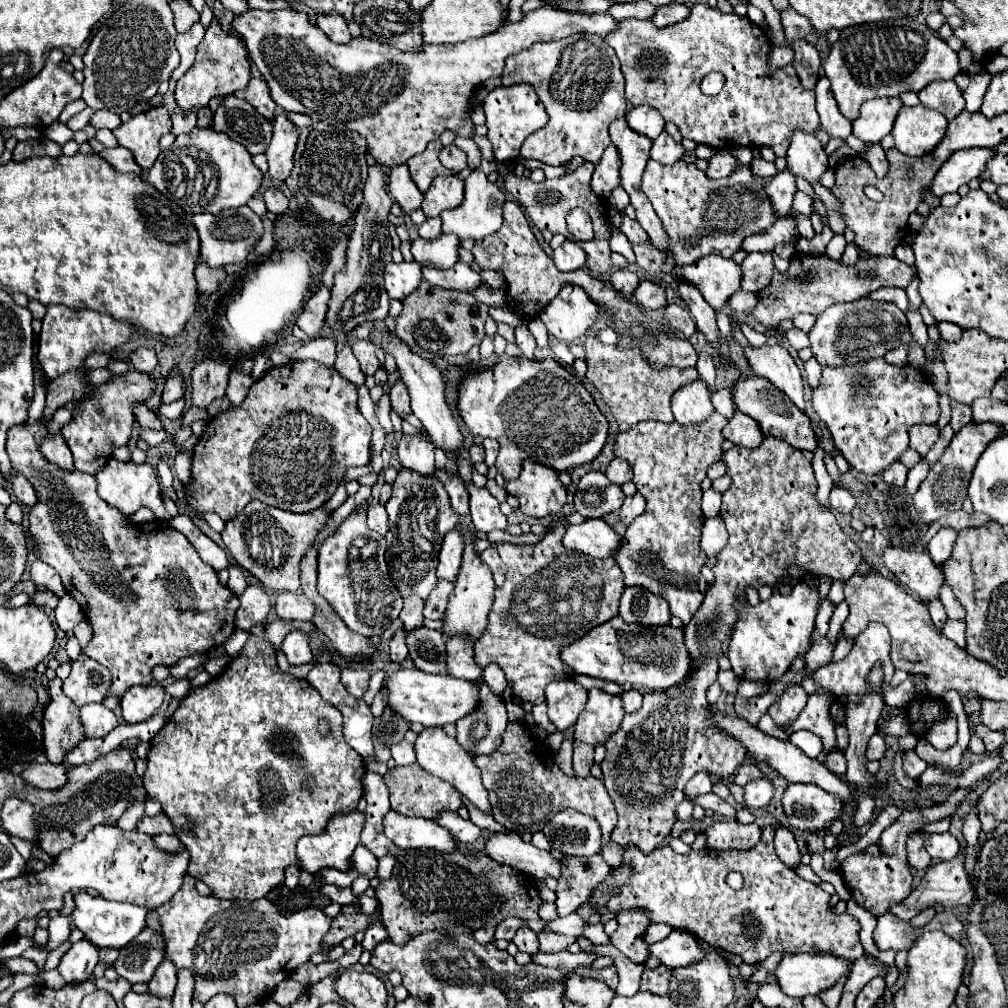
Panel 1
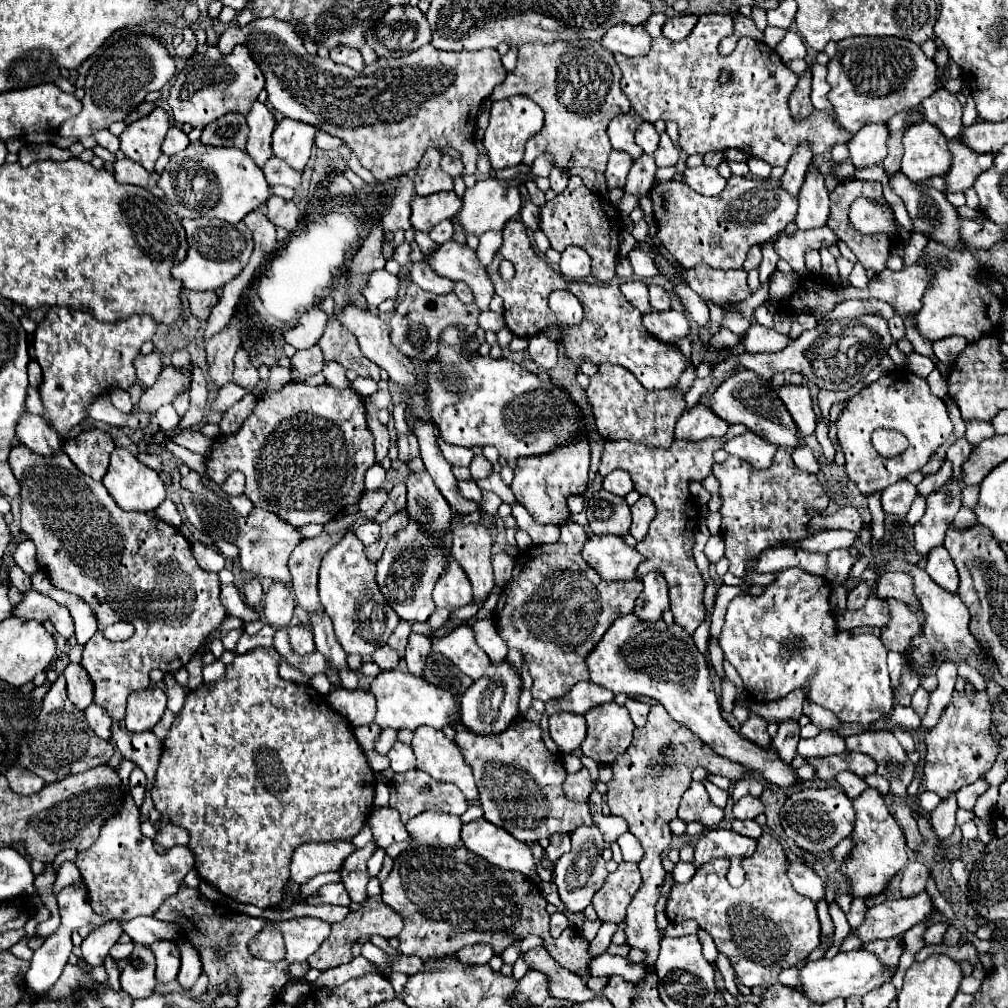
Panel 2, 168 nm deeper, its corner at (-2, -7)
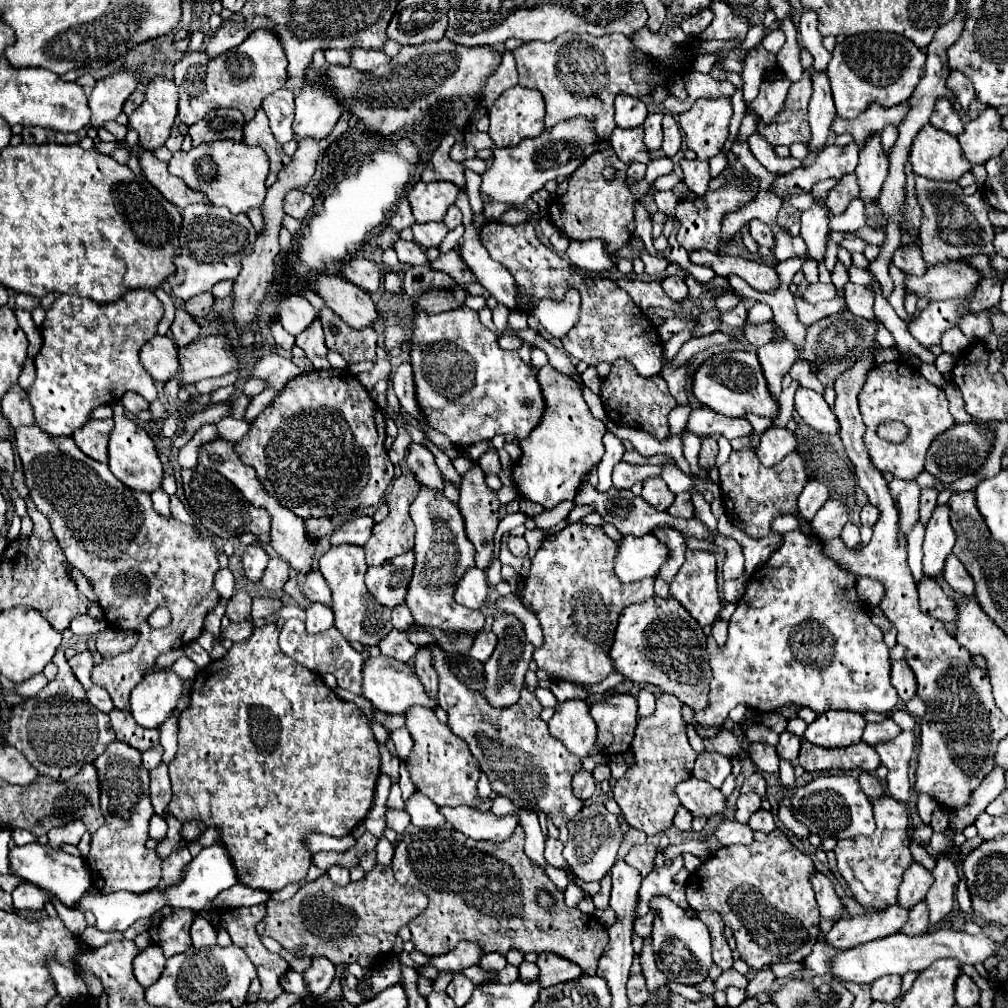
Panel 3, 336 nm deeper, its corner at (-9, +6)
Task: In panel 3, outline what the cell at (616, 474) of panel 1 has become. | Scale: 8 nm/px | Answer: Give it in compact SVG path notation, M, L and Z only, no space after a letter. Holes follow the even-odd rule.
M619 462L613 470L613 486L615 488L631 488L635 482L643 482L649 476L661 476L661 466Z

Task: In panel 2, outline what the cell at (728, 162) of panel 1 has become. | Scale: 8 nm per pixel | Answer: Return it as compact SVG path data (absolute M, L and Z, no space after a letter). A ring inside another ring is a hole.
M700 165L696 169L686 169L682 181L686 181L686 185L690 185L690 189L694 189L696 193L708 195L708 197L718 195L726 185L726 179L720 177L718 169L712 169L706 165Z

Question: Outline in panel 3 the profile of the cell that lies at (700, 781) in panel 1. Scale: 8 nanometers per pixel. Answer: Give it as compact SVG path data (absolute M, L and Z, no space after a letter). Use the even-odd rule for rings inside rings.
M689 778L681 782L675 788L681 804L693 814L693 816L715 816L721 814L727 808L727 798L721 794L721 790L713 788L709 782L699 778Z

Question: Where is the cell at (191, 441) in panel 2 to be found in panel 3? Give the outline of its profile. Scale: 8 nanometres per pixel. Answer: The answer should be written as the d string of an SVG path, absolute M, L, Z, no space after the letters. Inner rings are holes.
M223 418L217 424L217 436L227 440L229 444L235 444L237 440L241 440L241 436L245 436L245 432L249 430L249 422L241 420L233 420L233 418Z

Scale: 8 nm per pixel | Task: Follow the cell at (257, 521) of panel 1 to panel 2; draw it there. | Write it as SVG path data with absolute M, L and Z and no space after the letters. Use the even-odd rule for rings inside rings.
M190 471L190 475L182 477L180 481L182 489L188 489L192 493L192 503L198 509L200 521L204 523L204 531L210 535L218 535L228 543L234 543L240 549L240 565L246 573L252 577L270 577L282 583L290 583L290 569L288 569L288 557L294 551L294 547L302 541L298 529L294 529L290 523L278 519L274 513L264 511L264 509L252 509L250 515L242 517L236 513L236 509L230 505L226 495L216 493L210 489L198 475L196 471Z

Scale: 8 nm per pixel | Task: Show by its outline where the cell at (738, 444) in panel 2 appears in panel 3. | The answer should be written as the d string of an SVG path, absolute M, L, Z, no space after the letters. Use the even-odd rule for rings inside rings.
M769 428L761 434L755 454L763 466L775 466L791 450L795 450L795 444L797 444L797 440L787 428Z

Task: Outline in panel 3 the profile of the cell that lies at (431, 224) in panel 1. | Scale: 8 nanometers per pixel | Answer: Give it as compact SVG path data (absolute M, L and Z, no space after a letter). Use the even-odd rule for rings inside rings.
M455 204L449 206L449 210L447 210L445 218L443 218L443 224L445 224L449 230L453 230L455 226L461 224L461 210L459 210Z

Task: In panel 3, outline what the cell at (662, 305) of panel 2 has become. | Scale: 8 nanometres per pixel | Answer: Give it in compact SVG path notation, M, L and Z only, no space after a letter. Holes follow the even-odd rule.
M667 276L661 280L663 284L663 290L665 294L671 298L671 300L683 300L687 296L687 286L683 282L683 278L677 278L677 276Z

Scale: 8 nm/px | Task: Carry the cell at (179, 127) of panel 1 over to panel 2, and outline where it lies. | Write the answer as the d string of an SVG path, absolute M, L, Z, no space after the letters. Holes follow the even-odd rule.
M172 127L172 129L168 131L168 135L166 135L166 139L164 139L162 151L164 151L164 155L172 157L174 153L178 153L178 151L186 149L186 147L188 147L188 143L190 143L190 141L188 141L186 133L182 133L178 127Z

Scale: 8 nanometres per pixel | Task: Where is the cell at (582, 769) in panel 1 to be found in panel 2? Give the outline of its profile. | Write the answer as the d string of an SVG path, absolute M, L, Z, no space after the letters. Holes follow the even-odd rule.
M582 769L580 773L568 775L564 781L564 793L568 799L578 801L578 803L586 803L590 793L592 793L592 779L590 773L586 769Z

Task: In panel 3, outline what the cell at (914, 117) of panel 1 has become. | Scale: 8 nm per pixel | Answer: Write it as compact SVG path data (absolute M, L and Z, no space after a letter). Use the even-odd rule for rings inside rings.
M925 124L913 140L909 160L913 172L931 180L957 180L969 170L961 146L955 136Z

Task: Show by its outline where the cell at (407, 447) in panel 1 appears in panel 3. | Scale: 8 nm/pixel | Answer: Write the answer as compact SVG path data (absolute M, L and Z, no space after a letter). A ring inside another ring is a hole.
M423 488L411 504L411 518L415 522L415 556L417 564L413 570L413 580L409 584L409 596L405 604L409 606L417 624L441 628L445 632L465 632L475 636L483 624L483 614L473 614L473 610L459 606L453 600L453 588L463 576L465 568L473 566L473 544L465 536L465 524L461 520L459 508L441 492Z

